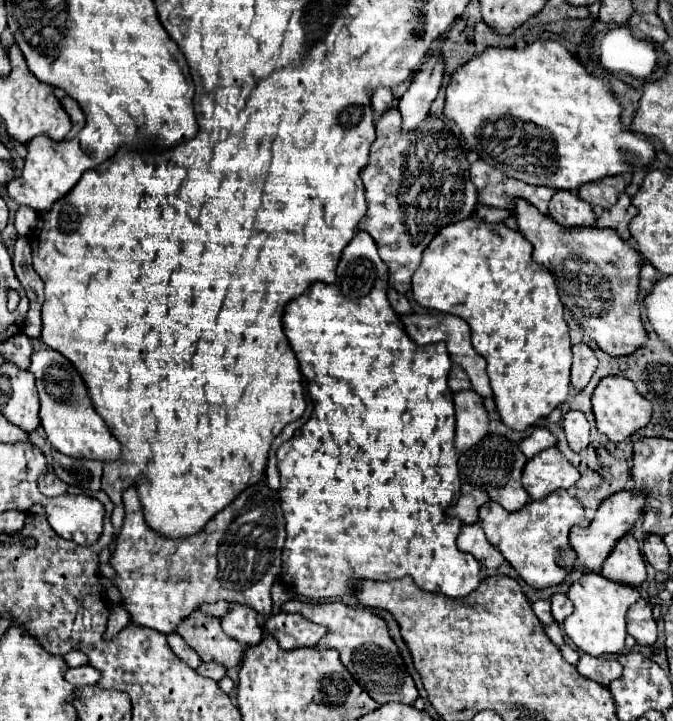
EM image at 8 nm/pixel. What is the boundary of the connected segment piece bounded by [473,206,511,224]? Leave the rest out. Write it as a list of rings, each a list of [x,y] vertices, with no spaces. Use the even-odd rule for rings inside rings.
[[[477,206],[473,214],[481,214],[485,218],[485,222],[491,222],[491,224],[497,224],[497,222],[503,222],[507,220],[511,214],[507,210],[499,210],[499,208],[489,208],[489,206]]]

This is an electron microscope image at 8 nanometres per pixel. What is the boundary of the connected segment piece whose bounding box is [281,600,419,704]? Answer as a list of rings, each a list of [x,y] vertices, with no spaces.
[[[289,600],[281,606],[283,612],[299,612],[305,618],[327,626],[327,634],[323,640],[319,640],[317,648],[319,650],[329,650],[335,648],[341,654],[341,662],[345,668],[351,672],[351,676],[363,686],[363,690],[377,702],[377,704],[387,704],[387,702],[403,702],[403,704],[413,704],[419,698],[419,692],[415,688],[415,682],[411,674],[407,672],[399,650],[395,642],[391,640],[387,632],[385,620],[381,620],[373,610],[369,608],[351,608],[339,600],[335,602],[323,602],[323,604],[303,604],[299,600]]]

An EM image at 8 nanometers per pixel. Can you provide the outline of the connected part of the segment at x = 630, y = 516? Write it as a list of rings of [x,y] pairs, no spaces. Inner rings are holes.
[[[623,490],[623,492],[615,492],[613,496],[609,496],[595,514],[595,520],[587,526],[587,528],[571,528],[569,532],[569,542],[573,552],[577,554],[577,560],[589,570],[589,572],[597,572],[603,564],[603,560],[609,556],[609,552],[613,550],[615,542],[627,534],[631,530],[631,526],[637,522],[641,510],[645,506],[643,494],[637,494],[633,490]]]

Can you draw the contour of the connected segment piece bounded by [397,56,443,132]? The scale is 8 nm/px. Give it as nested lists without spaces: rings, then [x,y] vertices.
[[[429,58],[415,74],[409,90],[399,100],[399,112],[403,118],[403,132],[415,130],[427,116],[429,106],[437,98],[443,80],[443,60]]]

